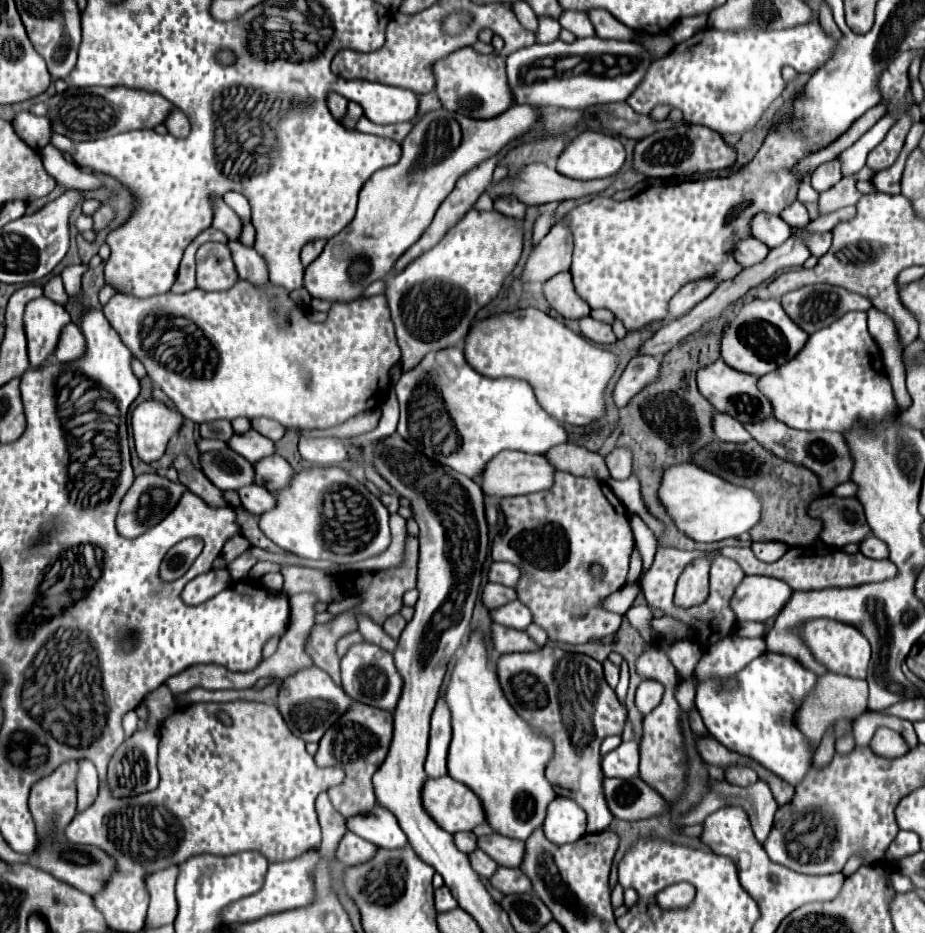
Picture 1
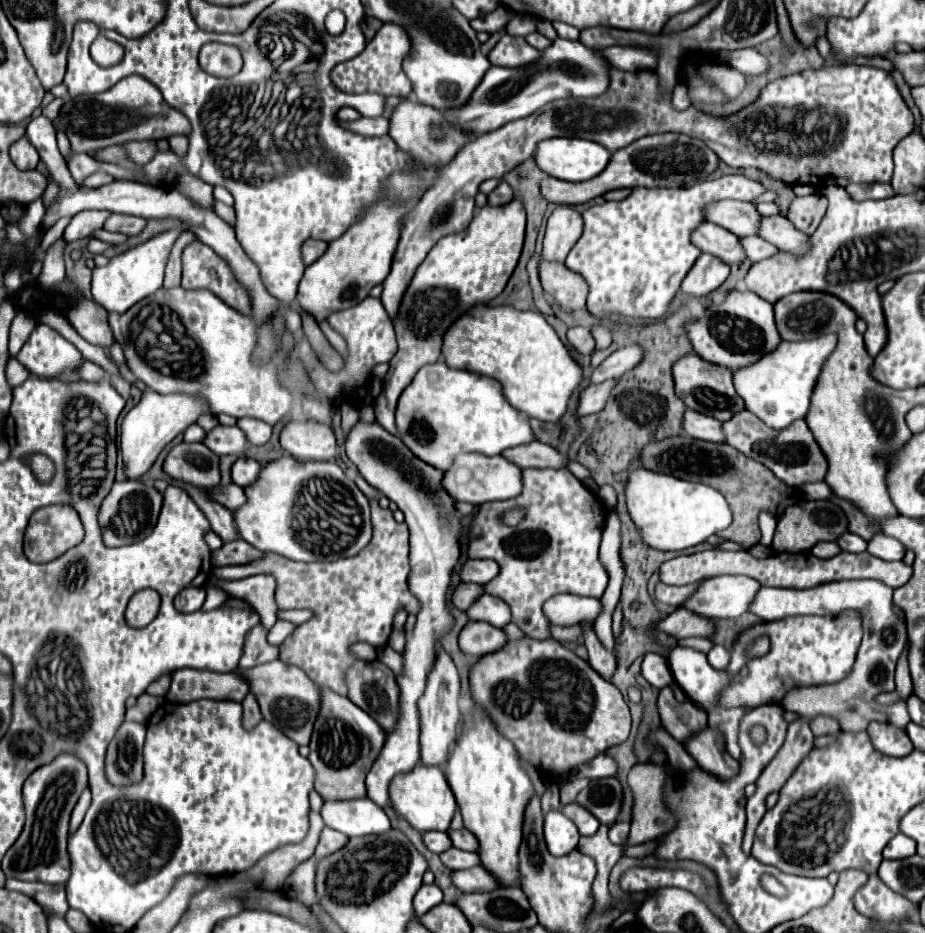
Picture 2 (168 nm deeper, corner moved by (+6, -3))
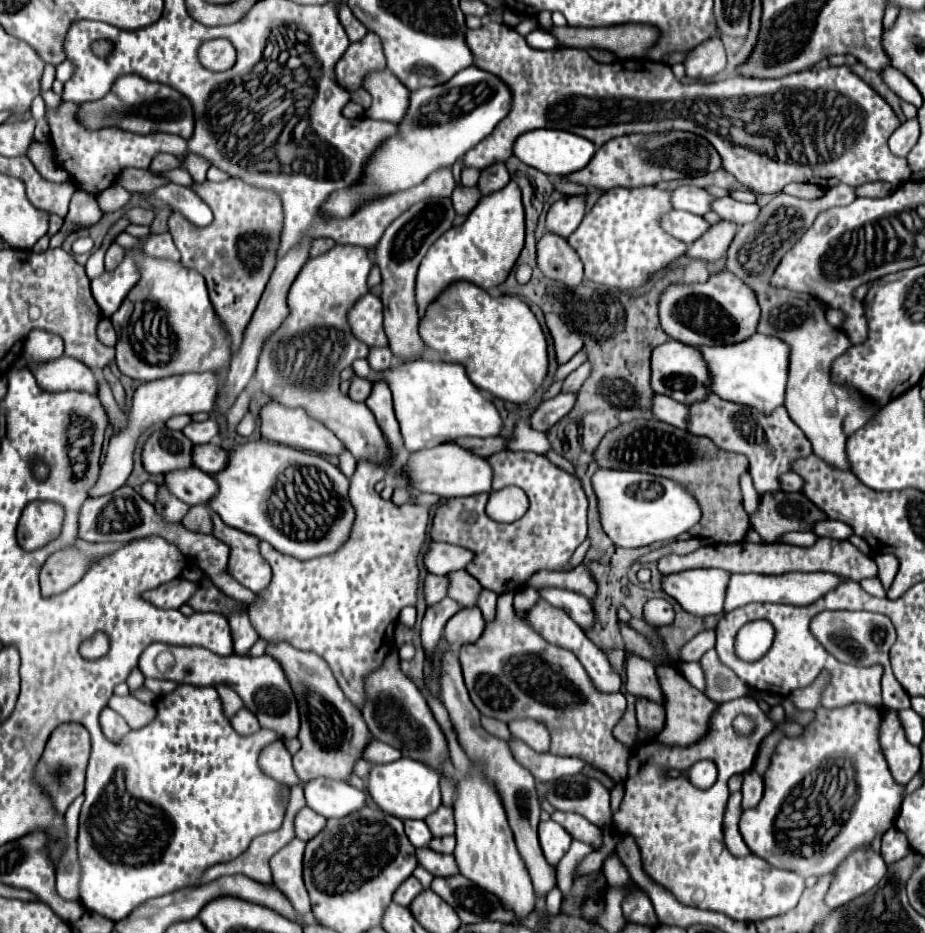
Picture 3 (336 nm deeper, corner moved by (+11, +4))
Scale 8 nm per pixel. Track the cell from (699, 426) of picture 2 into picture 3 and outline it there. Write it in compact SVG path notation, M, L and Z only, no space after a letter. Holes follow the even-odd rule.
M655 393L651 399L651 411L653 411L653 417L663 423L669 423L679 429L687 427L687 407L679 401L673 401L671 397Z

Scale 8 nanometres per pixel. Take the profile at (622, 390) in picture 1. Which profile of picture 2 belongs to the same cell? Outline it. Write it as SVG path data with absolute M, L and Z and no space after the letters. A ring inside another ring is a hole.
M612 378L612 380L606 380L602 384L592 384L588 386L582 396L580 396L580 406L578 406L578 414L580 416L588 416L588 414L596 414L600 412L608 398L610 398L610 392L612 388L618 384L618 378Z

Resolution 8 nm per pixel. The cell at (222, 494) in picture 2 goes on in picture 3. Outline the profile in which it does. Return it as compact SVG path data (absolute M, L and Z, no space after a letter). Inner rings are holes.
M179 469L173 473L163 475L163 487L177 499L181 499L187 505L205 505L215 493L217 483L211 475L199 471L199 469Z

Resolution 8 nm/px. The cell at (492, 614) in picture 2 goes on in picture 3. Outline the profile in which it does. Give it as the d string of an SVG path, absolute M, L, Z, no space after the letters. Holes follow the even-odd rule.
M465 569L449 573L447 597L455 599L461 607L473 607L477 603L479 591L481 591L481 585Z

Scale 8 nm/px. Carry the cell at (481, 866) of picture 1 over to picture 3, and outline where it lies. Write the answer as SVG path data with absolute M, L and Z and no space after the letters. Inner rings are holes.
M449 835L449 837L433 837L429 841L429 847L437 853L453 853L455 849L455 837Z

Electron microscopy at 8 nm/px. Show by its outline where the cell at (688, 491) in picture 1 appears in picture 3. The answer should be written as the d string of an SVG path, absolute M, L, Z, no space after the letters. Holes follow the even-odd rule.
M597 469L591 477L603 531L617 547L645 547L655 541L669 541L689 531L701 517L697 501L681 485L665 477L639 471Z

